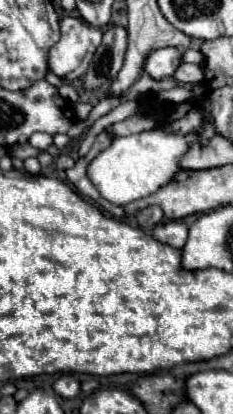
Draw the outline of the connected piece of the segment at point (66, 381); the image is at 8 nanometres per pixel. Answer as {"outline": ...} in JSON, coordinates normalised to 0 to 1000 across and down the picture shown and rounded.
{"outline":[[[258,906],[223,935],[266,959],[326,959],[343,949],[343,925],[309,906]]]}

